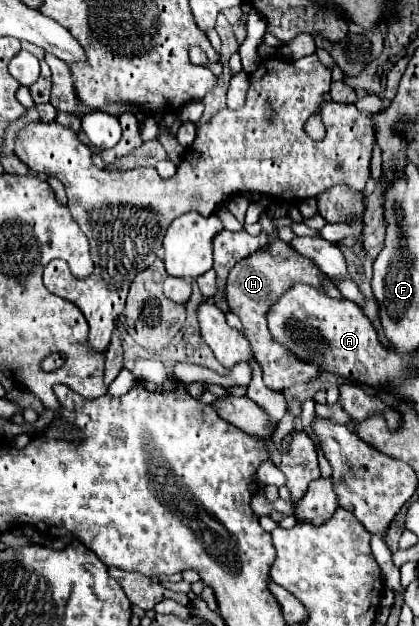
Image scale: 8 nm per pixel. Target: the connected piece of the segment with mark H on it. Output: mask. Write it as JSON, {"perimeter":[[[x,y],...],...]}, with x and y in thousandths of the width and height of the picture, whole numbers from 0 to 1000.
{"perimeter":[[[630,334],[621,340],[618,356],[640,372],[640,390],[635,398],[618,398],[611,404],[582,411],[578,417],[568,417],[558,423],[558,430],[544,439],[544,487],[549,497],[563,500],[582,519],[582,535],[597,545],[601,558],[606,558],[606,570],[611,577],[625,583],[630,593],[630,615],[654,621],[654,625],[683,625],[687,618],[697,618],[702,612],[730,612],[745,609],[759,599],[759,586],[711,577],[706,570],[697,570],[683,558],[673,558],[659,545],[649,545],[644,529],[635,522],[635,497],[644,494],[644,487],[654,487],[654,481],[663,481],[663,474],[697,455],[697,452],[740,452],[749,458],[764,462],[764,430],[730,411],[706,407],[702,398],[692,395],[673,395],[673,383],[654,375],[654,361],[649,347],[640,340],[640,334]]]}

